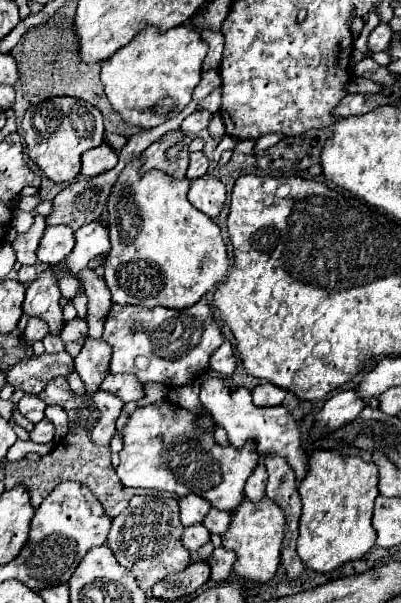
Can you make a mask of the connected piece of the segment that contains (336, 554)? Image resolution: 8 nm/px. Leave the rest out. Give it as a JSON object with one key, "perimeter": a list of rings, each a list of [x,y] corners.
{"perimeter":[[[315,450],[309,456],[309,474],[299,486],[303,514],[299,522],[297,552],[313,572],[331,572],[347,562],[363,558],[375,544],[371,524],[377,490],[377,466],[361,458],[343,458],[339,452]]]}

